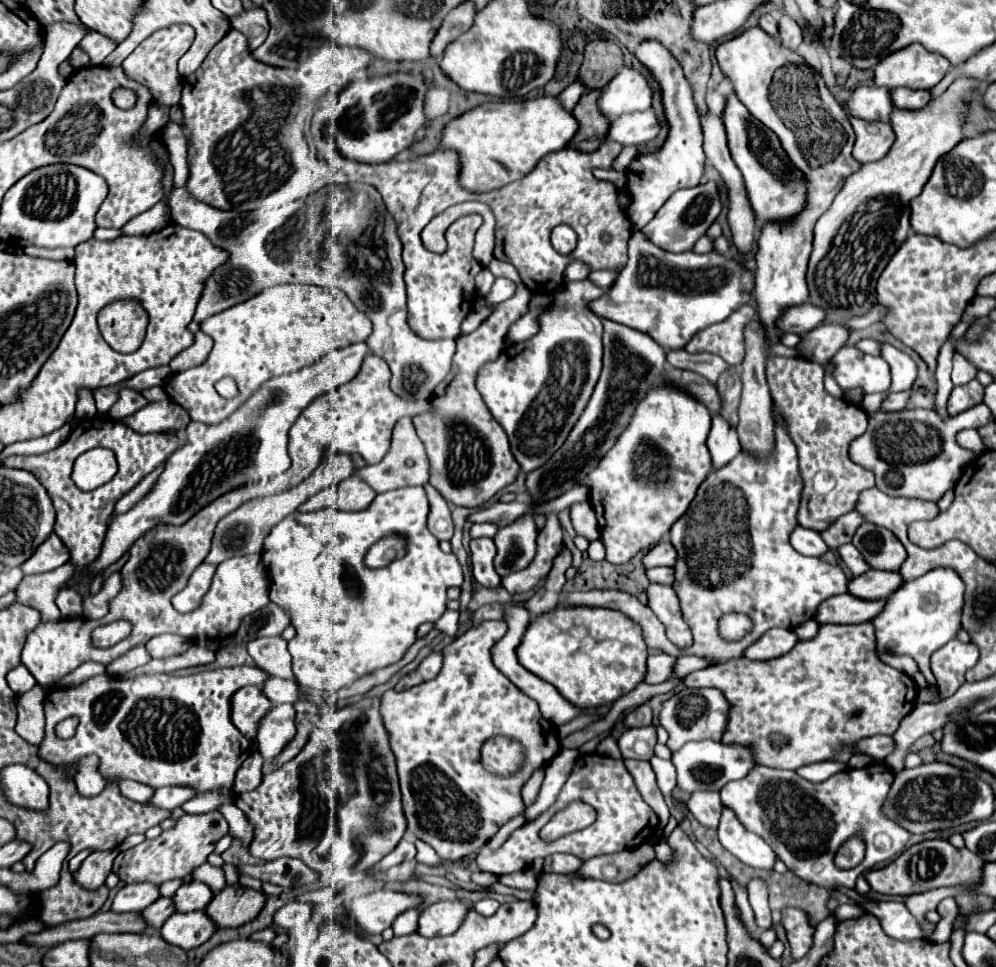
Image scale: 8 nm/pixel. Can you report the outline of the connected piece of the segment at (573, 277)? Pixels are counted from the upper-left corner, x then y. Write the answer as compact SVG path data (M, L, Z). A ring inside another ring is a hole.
M575 260L575 262L571 262L565 269L564 278L569 281L580 281L586 279L589 272L591 272L591 270L585 268L583 262Z

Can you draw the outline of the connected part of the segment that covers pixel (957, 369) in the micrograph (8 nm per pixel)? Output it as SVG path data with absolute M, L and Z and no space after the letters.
M957 350L953 352L953 374L951 374L951 380L955 386L961 386L961 384L967 384L969 380L975 378L975 374L979 372L979 368L969 362L963 354L959 354Z

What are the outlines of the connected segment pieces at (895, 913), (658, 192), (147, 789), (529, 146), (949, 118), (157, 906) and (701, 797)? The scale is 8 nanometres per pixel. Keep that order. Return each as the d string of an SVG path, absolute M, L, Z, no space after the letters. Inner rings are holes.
M869 902L863 904L863 908L877 916L879 922L883 924L883 930L895 938L895 940L911 941L925 938L921 926L917 924L917 920L913 918L913 914L907 910L907 906L903 902Z
M647 40L635 50L635 58L647 66L647 70L653 74L653 78L661 86L661 100L665 118L669 124L667 140L655 154L643 154L637 156L627 170L627 190L631 196L631 206L627 208L627 216L633 222L633 226L645 226L647 220L655 216L655 212L681 188L697 186L703 178L705 168L705 154L703 154L703 134L701 134L701 122L697 116L697 108L693 102L693 90L683 76L683 70L679 62L671 56L669 50L665 50L659 42Z
M121 780L119 790L123 792L123 796L127 796L129 800L135 800L135 802L145 802L153 794L151 786L145 786L145 784L135 782L135 780Z
M543 96L543 98L523 102L523 106L519 106L519 102L483 102L467 110L465 114L453 118L451 122L447 122L439 140L439 148L457 152L459 166L461 166L459 184L463 188L467 188L469 192L491 192L529 174L545 154L561 150L573 138L577 128L579 128L577 120L573 118L571 112L563 110L557 98Z
M971 78L955 80L939 98L933 100L933 106L921 110L893 110L891 126L895 130L895 144L891 152L879 162L863 164L859 172L855 172L843 186L843 190L835 196L829 210L815 224L813 252L809 258L807 284L809 284L809 302L815 306L823 306L827 302L827 314L831 318L847 320L851 316L867 314L875 304L875 286L889 258L897 252L909 232L909 202L919 196L925 182L931 176L931 170L939 156L949 152L957 142L963 140L963 118L965 118L965 102L969 100L971 90L977 84Z
M159 898L155 900L155 904L149 904L143 912L139 912L149 928L149 932L159 932L159 928L163 926L163 922L175 912L171 898Z
M695 792L691 794L689 802L689 812L705 826L705 828L711 828L715 830L719 826L719 816L721 816L721 810L723 810L723 804L721 804L721 798L719 798L719 792Z

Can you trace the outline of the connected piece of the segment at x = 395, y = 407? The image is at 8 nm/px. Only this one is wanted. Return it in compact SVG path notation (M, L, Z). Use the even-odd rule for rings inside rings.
M367 354L359 374L337 388L335 392L327 392L317 396L295 420L289 430L289 458L291 468L283 472L283 486L291 488L305 480L321 462L323 452L337 450L342 454L359 454L367 464L377 464L385 452L389 450L391 430L395 422L403 416L417 416L419 412L431 412L431 400L403 400L395 396L389 386L391 370L389 364L383 362L381 356Z

